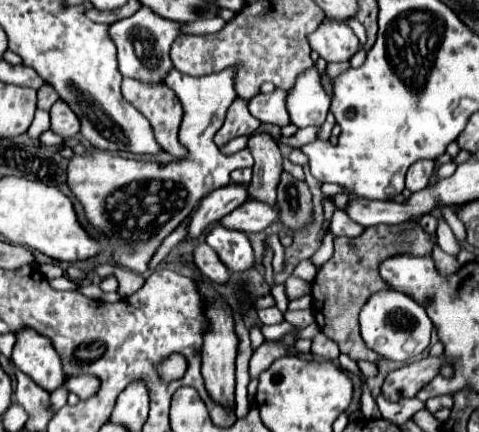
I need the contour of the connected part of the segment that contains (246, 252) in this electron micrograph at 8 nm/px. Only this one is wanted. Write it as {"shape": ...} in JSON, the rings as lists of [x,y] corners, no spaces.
{"shape":[[[214,225],[206,235],[206,243],[218,253],[222,263],[234,273],[246,271],[254,265],[254,251],[244,233]]]}

